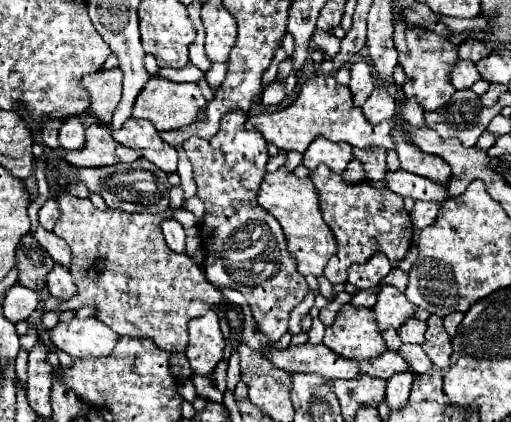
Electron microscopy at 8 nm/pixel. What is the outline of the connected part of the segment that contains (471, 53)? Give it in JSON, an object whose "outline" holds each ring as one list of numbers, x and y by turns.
{"outline":[[466,40,466,42,462,42,460,48,458,48,458,56,460,56,462,60,478,62,478,60,482,60,482,58,488,56,488,54,490,54,490,50,484,48,484,44,478,42,478,40]]}

